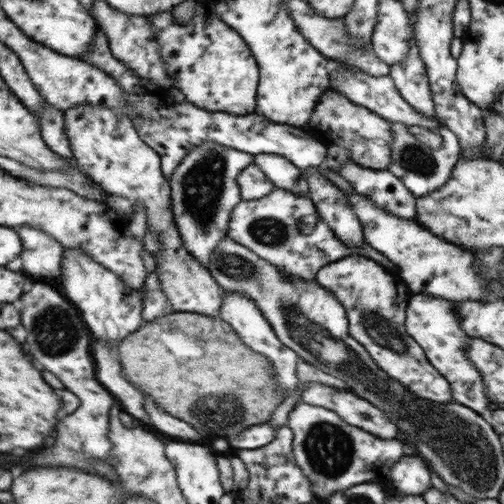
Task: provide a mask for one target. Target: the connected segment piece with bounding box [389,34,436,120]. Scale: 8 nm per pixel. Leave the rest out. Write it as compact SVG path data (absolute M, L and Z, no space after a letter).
M414 35L410 38L410 52L401 63L390 65L389 75L394 80L395 88L419 114L427 118L435 118L434 101L431 96L429 78L426 76L426 66L422 62Z

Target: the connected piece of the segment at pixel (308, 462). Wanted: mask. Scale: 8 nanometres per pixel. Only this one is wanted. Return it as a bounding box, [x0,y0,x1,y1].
[287,402,409,495]

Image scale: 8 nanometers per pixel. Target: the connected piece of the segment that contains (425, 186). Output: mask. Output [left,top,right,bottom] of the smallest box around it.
[386,122,459,198]

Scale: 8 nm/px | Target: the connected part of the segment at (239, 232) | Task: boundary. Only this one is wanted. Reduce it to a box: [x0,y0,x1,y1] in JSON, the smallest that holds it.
[226,189,353,281]

